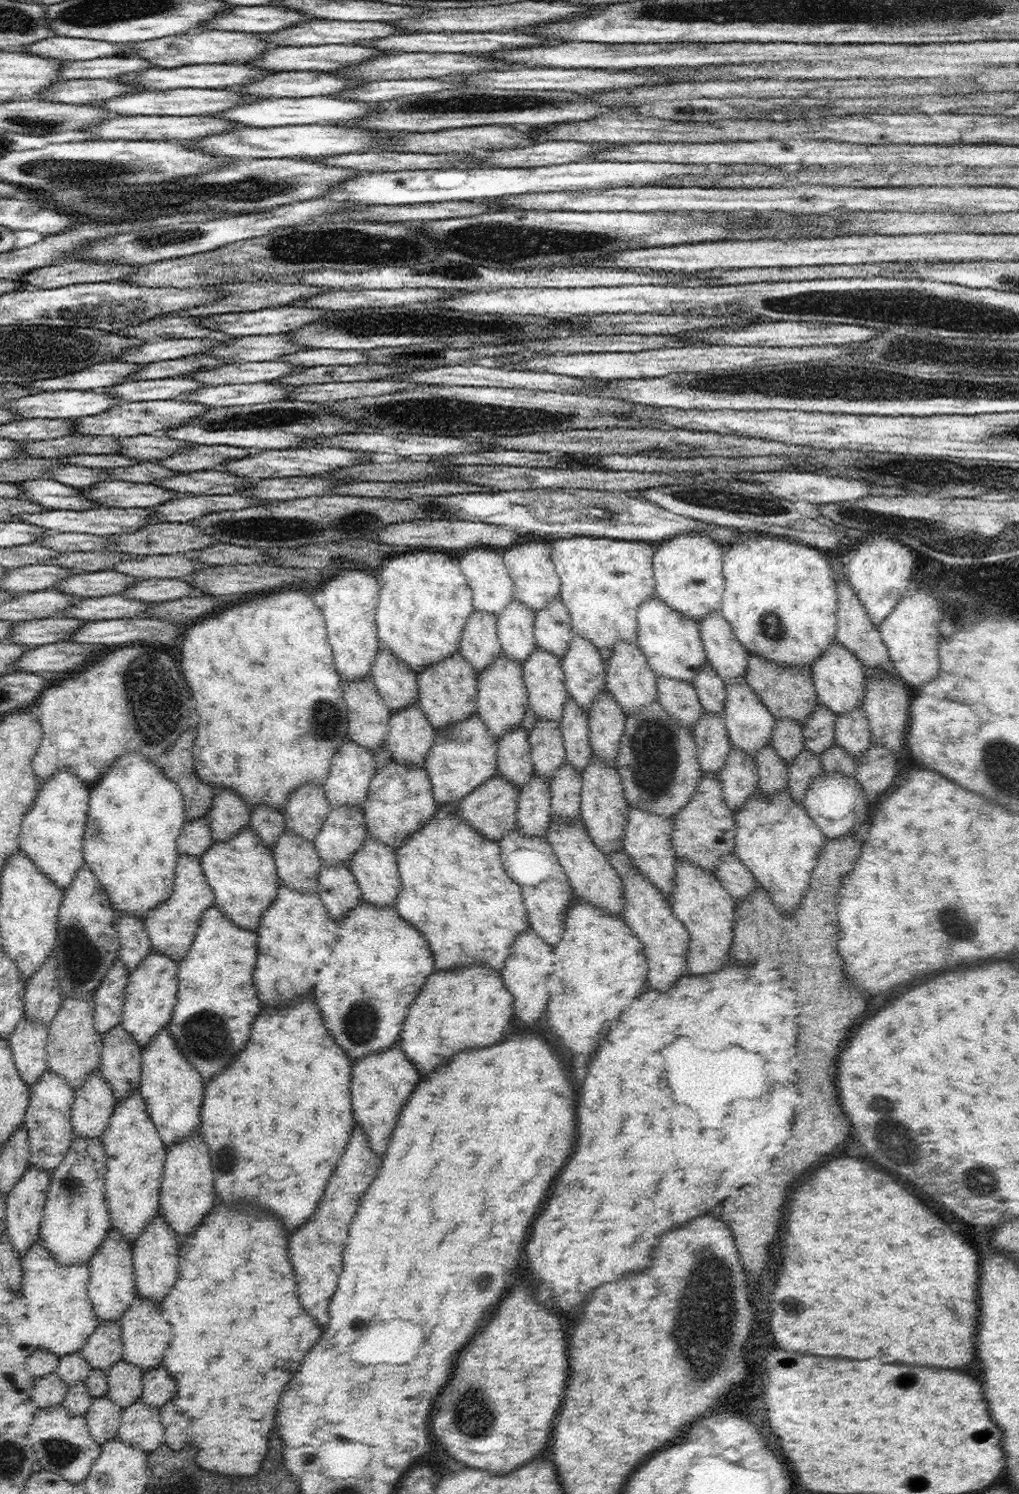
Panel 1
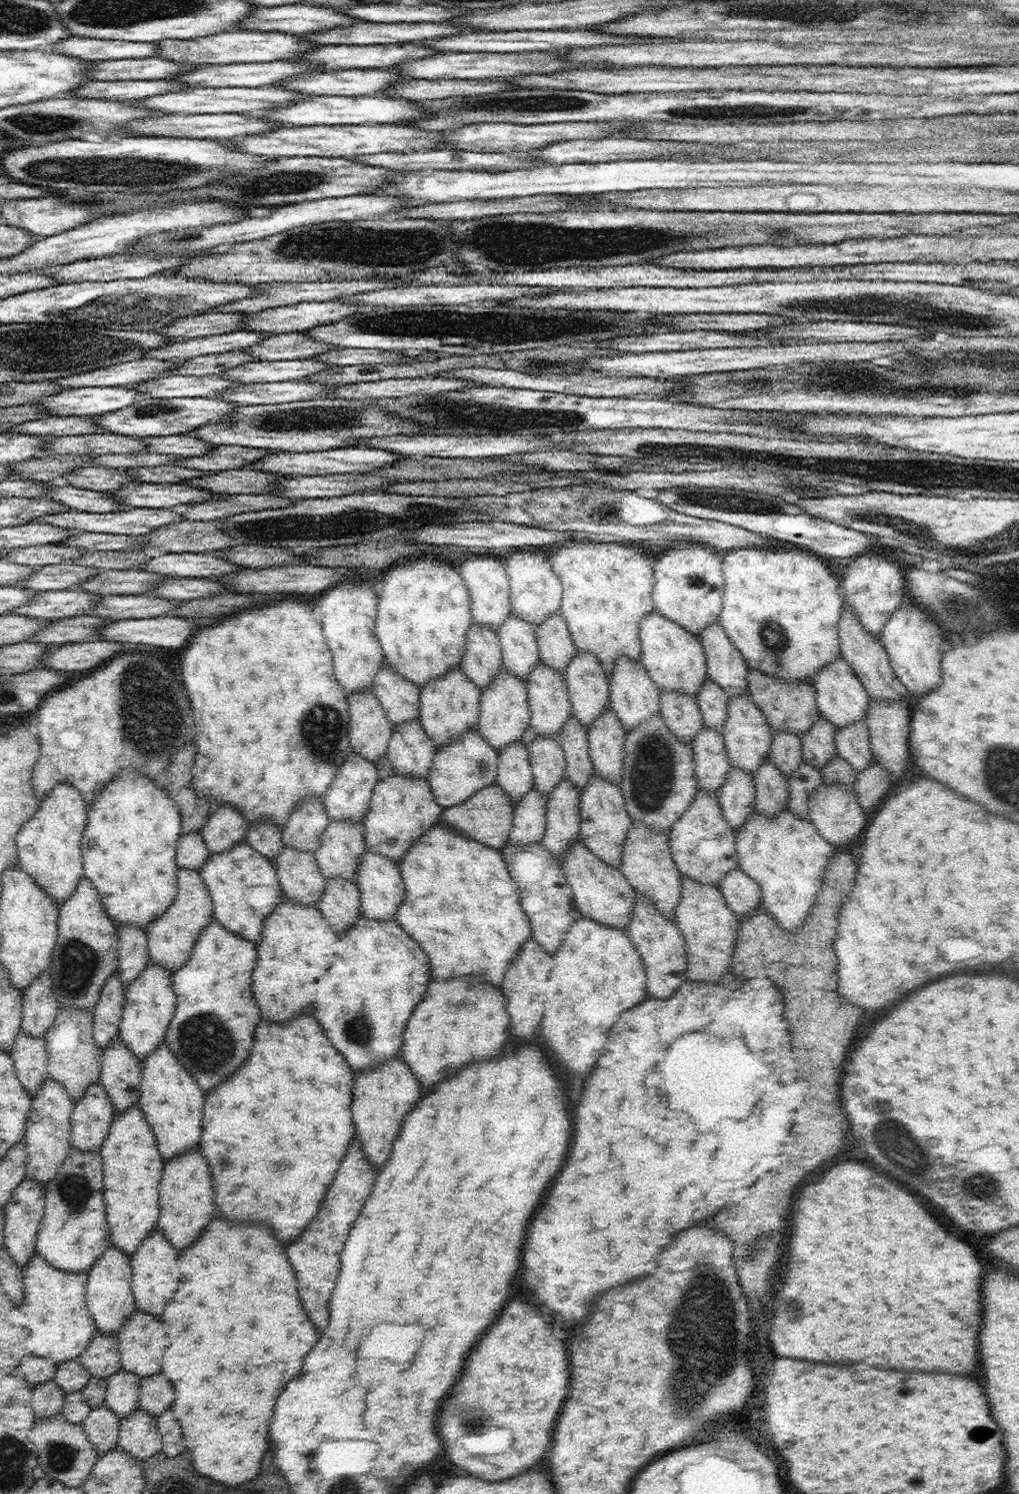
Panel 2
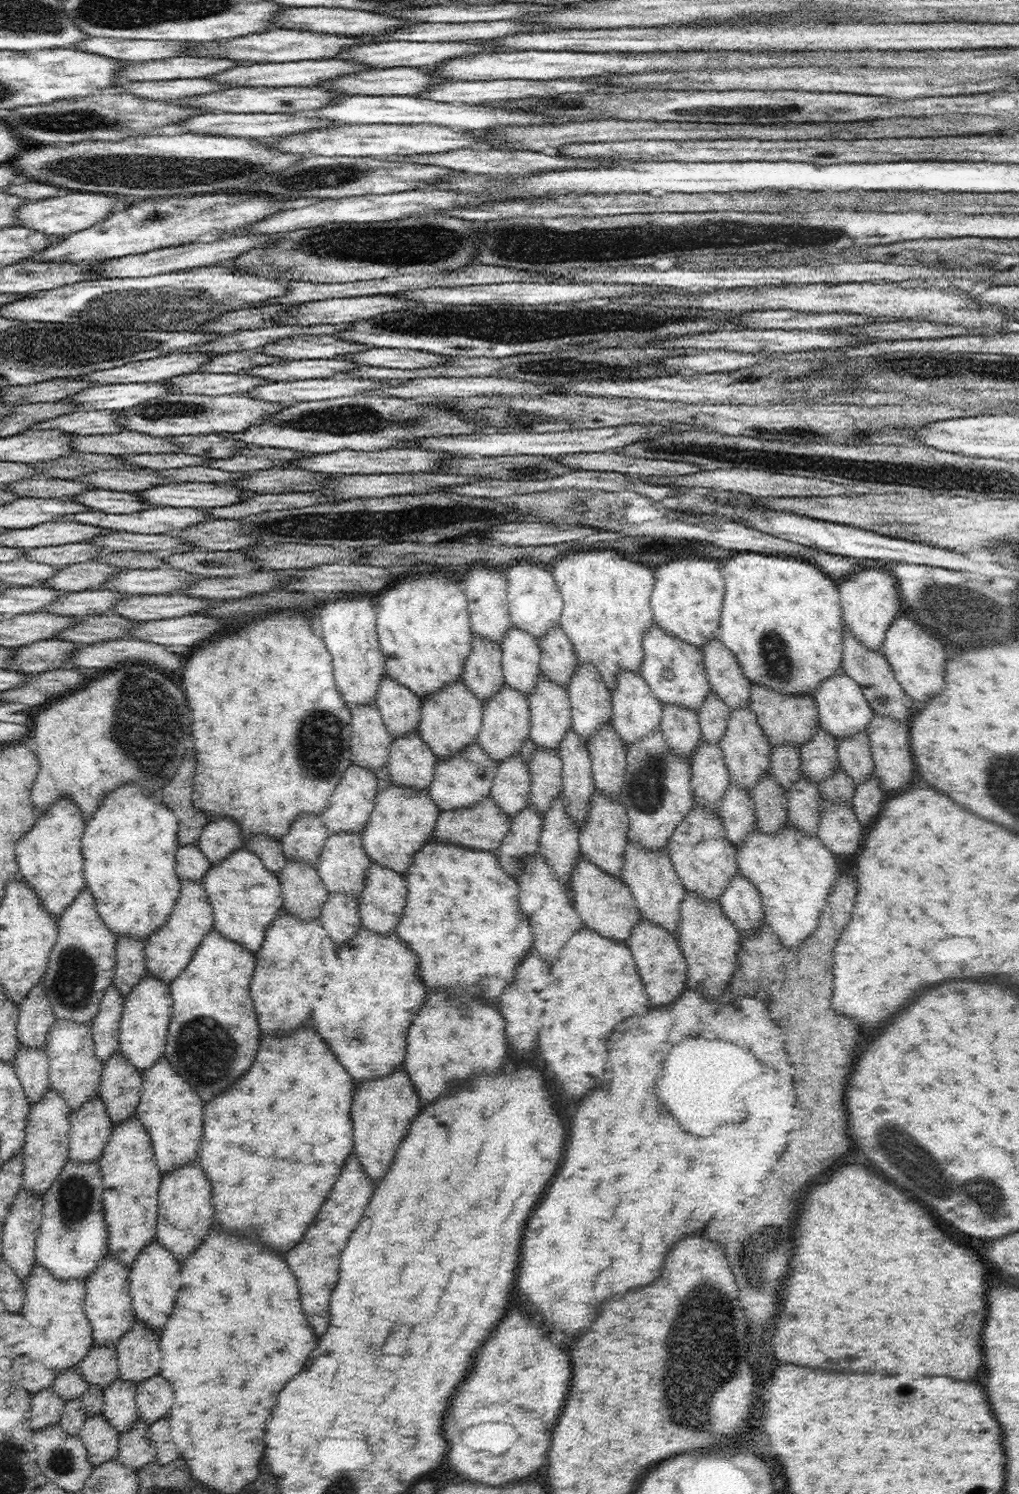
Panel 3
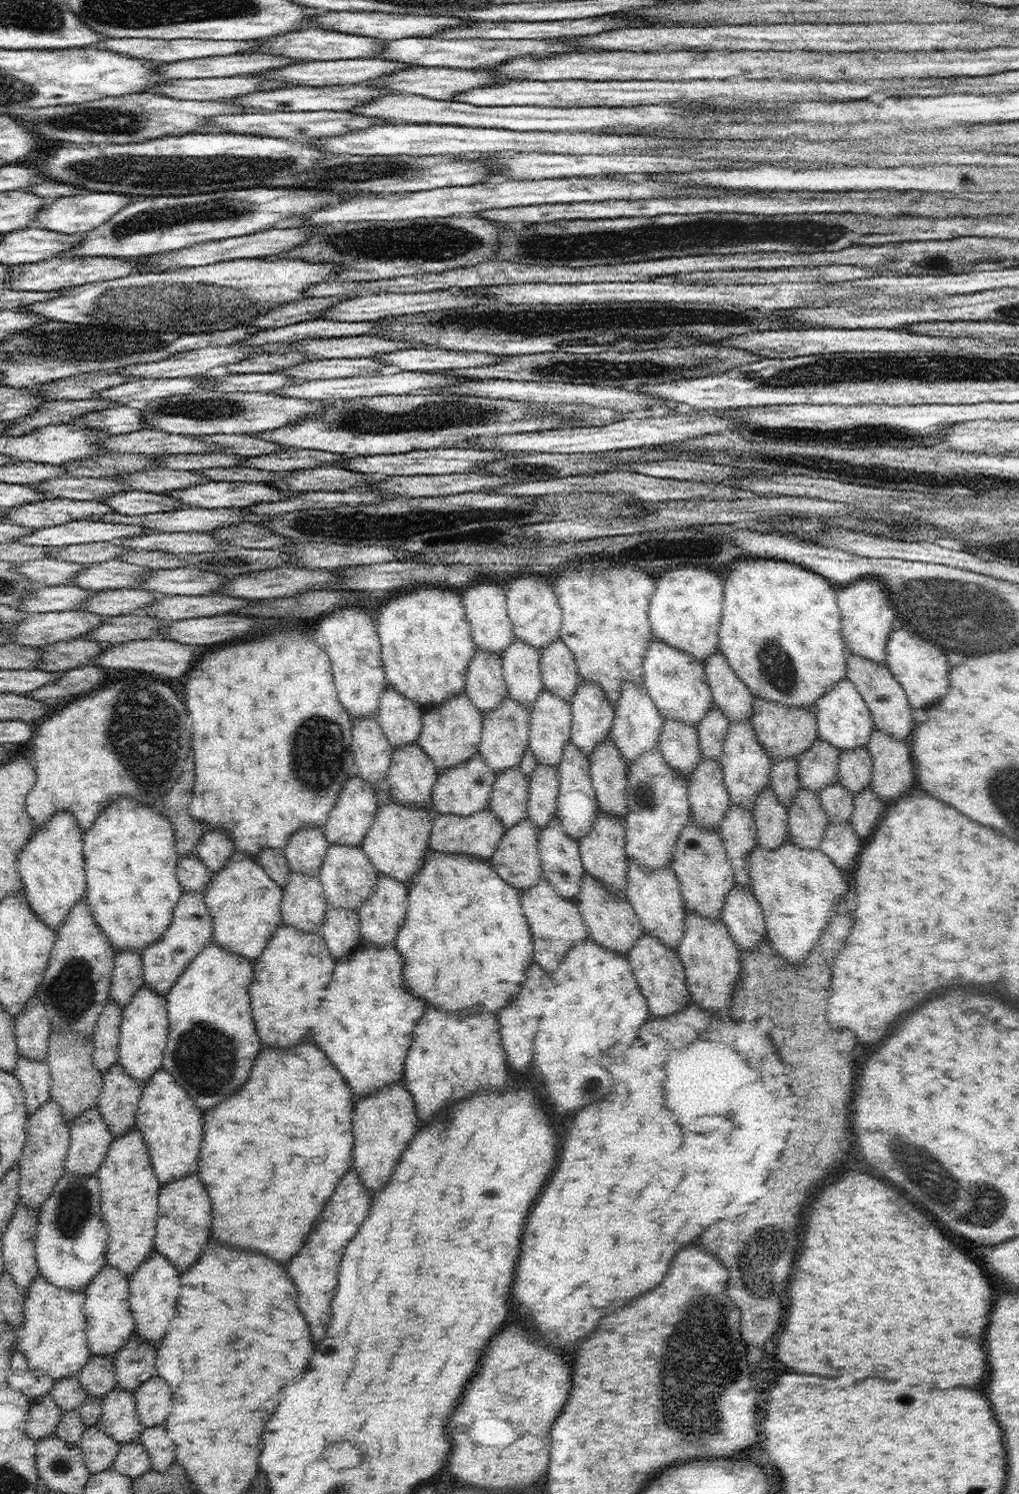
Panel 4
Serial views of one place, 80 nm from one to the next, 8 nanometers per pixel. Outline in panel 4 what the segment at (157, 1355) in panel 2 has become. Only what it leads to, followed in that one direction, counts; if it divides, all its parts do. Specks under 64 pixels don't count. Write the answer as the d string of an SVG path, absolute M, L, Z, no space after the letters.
M136 1332L124 1343L115 1357L118 1387L134 1391L156 1374L156 1346Z

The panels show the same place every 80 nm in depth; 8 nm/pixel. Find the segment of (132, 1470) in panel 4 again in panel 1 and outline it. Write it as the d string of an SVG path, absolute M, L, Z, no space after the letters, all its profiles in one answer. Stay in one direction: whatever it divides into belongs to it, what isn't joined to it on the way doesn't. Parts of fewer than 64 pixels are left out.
M140 1399L127 1406L121 1414L117 1437L150 1454L165 1442L161 1409L144 1404Z

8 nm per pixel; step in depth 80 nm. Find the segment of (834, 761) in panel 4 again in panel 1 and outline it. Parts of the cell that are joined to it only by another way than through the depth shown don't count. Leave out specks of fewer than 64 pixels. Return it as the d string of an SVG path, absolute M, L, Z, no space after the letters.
M818 703L814 712L803 725L805 748L821 756L835 743L837 716L826 705Z

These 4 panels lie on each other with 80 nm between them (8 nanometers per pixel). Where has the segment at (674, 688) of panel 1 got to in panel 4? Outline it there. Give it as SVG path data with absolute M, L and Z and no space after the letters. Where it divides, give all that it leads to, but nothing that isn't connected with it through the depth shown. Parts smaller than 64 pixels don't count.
M666 719L658 744L666 762L684 778L689 778L702 757L697 727Z

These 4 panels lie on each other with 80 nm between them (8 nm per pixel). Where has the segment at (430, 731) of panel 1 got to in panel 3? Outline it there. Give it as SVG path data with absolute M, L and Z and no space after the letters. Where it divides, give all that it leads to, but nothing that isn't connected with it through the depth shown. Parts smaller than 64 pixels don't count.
M416 730L393 738L386 765L392 783L418 794L422 790L429 790L437 761L434 751Z

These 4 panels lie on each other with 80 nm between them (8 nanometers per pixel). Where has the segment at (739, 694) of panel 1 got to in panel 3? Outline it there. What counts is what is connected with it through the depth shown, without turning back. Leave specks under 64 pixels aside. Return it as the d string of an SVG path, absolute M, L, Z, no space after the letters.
M746 705L744 708L731 709L727 727L719 745L724 753L724 760L730 773L731 783L740 785L742 790L751 791L760 780L760 777L771 767L771 742L763 733L752 709Z

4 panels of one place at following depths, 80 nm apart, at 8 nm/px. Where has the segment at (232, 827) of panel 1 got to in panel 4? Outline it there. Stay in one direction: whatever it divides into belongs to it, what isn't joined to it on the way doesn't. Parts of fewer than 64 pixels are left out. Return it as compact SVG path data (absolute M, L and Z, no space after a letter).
M222 830L208 832L199 840L195 848L195 853L202 859L202 862L212 874L222 870L222 867L226 866L228 859L234 852L234 841Z

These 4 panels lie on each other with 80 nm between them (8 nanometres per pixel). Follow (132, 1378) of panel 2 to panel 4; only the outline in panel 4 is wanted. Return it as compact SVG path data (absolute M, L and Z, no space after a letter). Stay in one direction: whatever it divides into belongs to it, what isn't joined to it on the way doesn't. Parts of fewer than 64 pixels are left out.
M116 1386L102 1399L102 1404L98 1426L119 1444L138 1443L145 1427L139 1421L133 1391Z

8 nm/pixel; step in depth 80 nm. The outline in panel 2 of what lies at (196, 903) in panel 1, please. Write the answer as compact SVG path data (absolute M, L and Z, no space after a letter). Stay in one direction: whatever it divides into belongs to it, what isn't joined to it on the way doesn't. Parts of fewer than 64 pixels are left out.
M178 869L174 900L169 909L146 928L150 962L166 967L172 974L180 970L190 958L199 934L208 926L213 909L212 897L200 873L192 869Z

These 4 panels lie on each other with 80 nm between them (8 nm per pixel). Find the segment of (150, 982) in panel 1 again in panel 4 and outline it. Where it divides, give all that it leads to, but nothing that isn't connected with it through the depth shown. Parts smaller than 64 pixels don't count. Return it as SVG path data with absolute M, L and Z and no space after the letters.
M142 985L122 1012L117 1063L144 1086L147 1080L162 1068L168 1033L169 1018L165 996L158 994L148 985Z

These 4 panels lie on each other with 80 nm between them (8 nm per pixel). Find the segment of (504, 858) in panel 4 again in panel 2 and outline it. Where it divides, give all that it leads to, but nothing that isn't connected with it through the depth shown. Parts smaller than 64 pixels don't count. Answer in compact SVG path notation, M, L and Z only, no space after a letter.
M533 786L515 806L512 832L509 834L508 843L531 845L543 839L547 827L549 797L538 794L534 789Z

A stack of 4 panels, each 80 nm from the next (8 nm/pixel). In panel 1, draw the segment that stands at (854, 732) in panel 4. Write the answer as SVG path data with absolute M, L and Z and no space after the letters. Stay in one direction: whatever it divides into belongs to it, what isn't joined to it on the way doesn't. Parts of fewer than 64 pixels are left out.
M837 640L827 649L812 664L813 683L817 692L817 702L826 705L838 718L840 715L851 713L856 707L862 707L867 681L863 664L854 653L846 650L847 648Z

